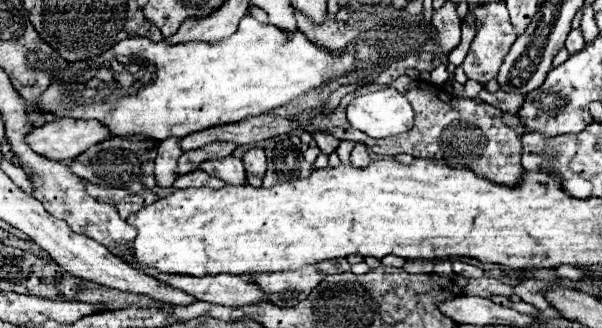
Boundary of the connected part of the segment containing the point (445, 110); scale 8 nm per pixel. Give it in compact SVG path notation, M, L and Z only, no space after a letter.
M400 76L392 82L392 86L402 92L408 102L414 108L414 128L406 134L398 134L398 136L390 136L390 138L370 138L368 134L352 128L346 120L346 106L350 100L354 100L358 94L348 94L342 98L340 106L330 114L330 116L316 116L314 120L310 120L306 126L302 126L306 132L312 130L326 130L330 134L336 134L338 140L352 140L352 142L364 142L366 146L370 146L376 154L380 156L398 156L398 154L412 154L414 158L424 158L424 160L444 160L448 166L454 168L468 168L472 172L476 172L476 176L486 178L490 182L502 184L502 186L510 186L514 188L516 184L520 184L520 178L524 176L524 168L520 164L520 152L522 152L522 144L520 144L520 136L504 124L502 120L502 110L490 104L482 104L480 100L468 100L468 98L448 98L452 94L448 94L446 90L442 90L440 86L434 86L432 82L422 82L422 80L412 80L410 76Z

